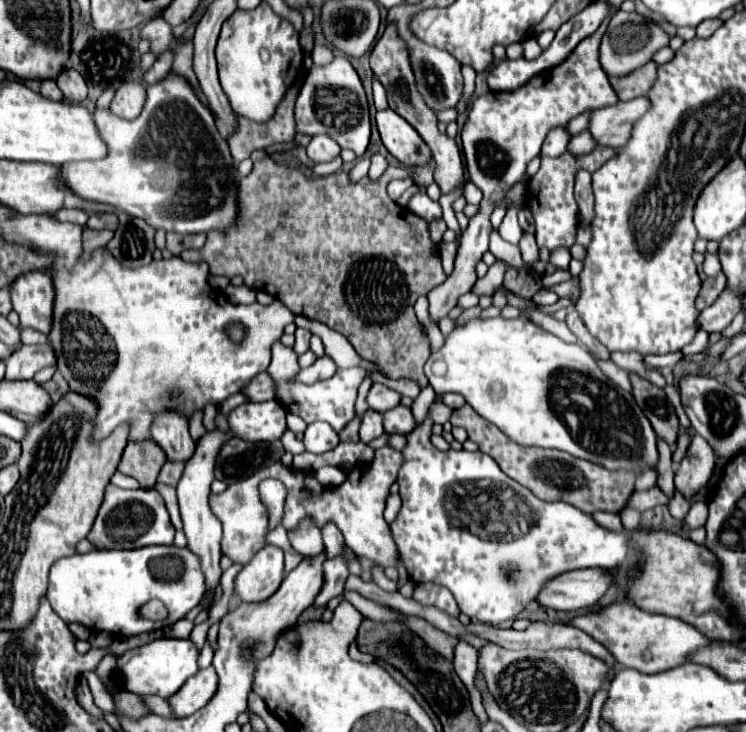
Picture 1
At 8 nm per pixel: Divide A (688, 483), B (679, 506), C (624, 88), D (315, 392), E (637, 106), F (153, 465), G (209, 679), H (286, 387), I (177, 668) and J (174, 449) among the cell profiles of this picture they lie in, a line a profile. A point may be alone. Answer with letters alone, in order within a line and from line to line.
A
B
C
D H
E
F
G
I
J

